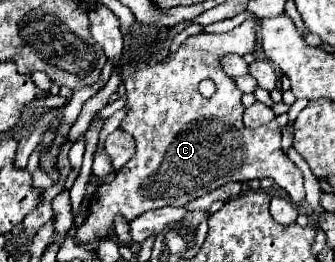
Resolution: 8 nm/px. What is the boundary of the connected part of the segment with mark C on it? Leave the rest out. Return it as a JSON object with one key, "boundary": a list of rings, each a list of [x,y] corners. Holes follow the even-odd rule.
{"boundary":[[[251,16],[237,28],[225,32],[225,34],[207,34],[201,32],[197,36],[189,36],[179,50],[171,52],[165,60],[157,64],[143,64],[137,66],[133,74],[125,78],[127,88],[127,102],[125,102],[125,118],[121,120],[119,128],[129,132],[135,138],[137,152],[135,156],[115,174],[115,180],[109,184],[101,184],[97,192],[93,194],[89,202],[89,214],[83,224],[75,226],[75,242],[83,246],[93,246],[101,238],[109,238],[109,230],[115,226],[115,216],[123,216],[127,222],[135,220],[135,216],[145,214],[155,208],[163,206],[183,206],[227,182],[243,182],[251,178],[273,178],[283,190],[289,192],[291,200],[301,206],[305,200],[303,190],[303,174],[301,170],[283,154],[281,150],[281,130],[275,120],[259,126],[259,128],[247,128],[243,124],[243,110],[241,104],[243,92],[237,88],[233,78],[229,78],[223,68],[221,60],[227,54],[251,54],[257,48],[257,32],[259,32],[259,18]],[[201,80],[213,80],[215,82],[215,94],[211,98],[203,98],[199,94],[199,82]]]}

